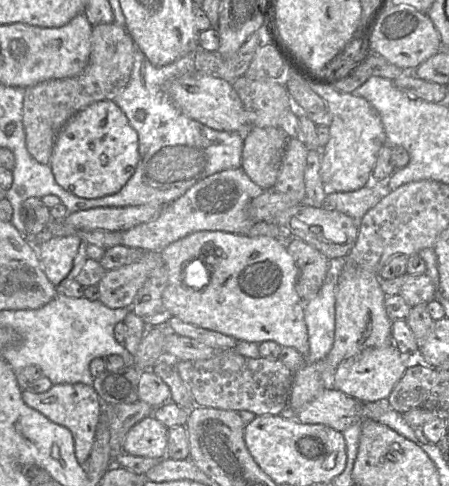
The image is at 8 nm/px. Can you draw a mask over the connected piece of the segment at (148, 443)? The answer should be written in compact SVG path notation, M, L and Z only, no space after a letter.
M153 415L130 428L123 441L123 452L139 457L163 459L167 454L168 430Z

